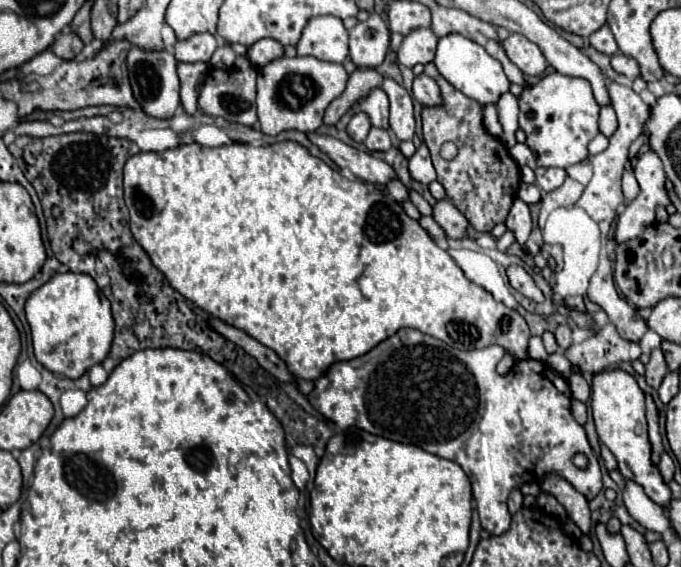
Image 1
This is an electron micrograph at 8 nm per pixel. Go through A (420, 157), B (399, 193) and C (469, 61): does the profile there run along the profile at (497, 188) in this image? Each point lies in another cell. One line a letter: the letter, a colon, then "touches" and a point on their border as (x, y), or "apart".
A: touches (431, 160)
B: apart
C: touches (454, 86)

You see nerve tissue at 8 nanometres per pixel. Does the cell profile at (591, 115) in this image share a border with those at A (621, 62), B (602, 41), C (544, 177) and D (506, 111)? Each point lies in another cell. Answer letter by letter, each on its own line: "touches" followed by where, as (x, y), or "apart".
A: apart
B: apart
C: touches (551, 166)
D: touches (518, 112)

